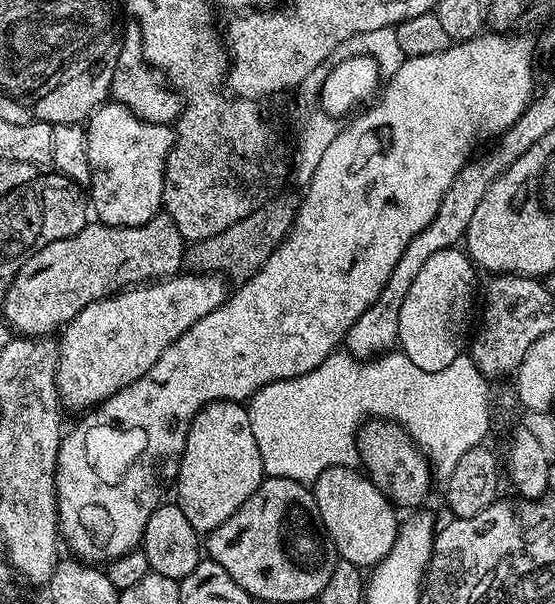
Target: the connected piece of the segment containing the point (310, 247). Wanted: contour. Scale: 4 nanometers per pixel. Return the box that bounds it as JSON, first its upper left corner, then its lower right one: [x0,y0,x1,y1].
[55,33,537,565]

